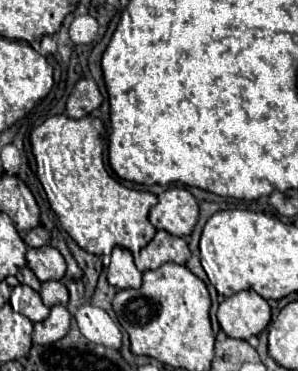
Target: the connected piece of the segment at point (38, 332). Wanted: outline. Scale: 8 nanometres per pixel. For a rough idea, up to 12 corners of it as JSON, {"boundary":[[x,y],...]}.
{"boundary":[[51,307],[33,325],[33,343],[51,345],[67,335],[71,315]]}

